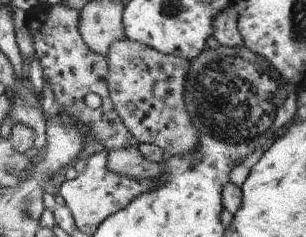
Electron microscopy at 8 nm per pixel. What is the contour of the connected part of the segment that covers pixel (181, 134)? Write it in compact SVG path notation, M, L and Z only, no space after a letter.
M127 38L109 44L106 58L106 86L109 100L129 134L139 143L154 144L168 156L197 150L199 134L185 110L185 74L189 61L169 56Z

